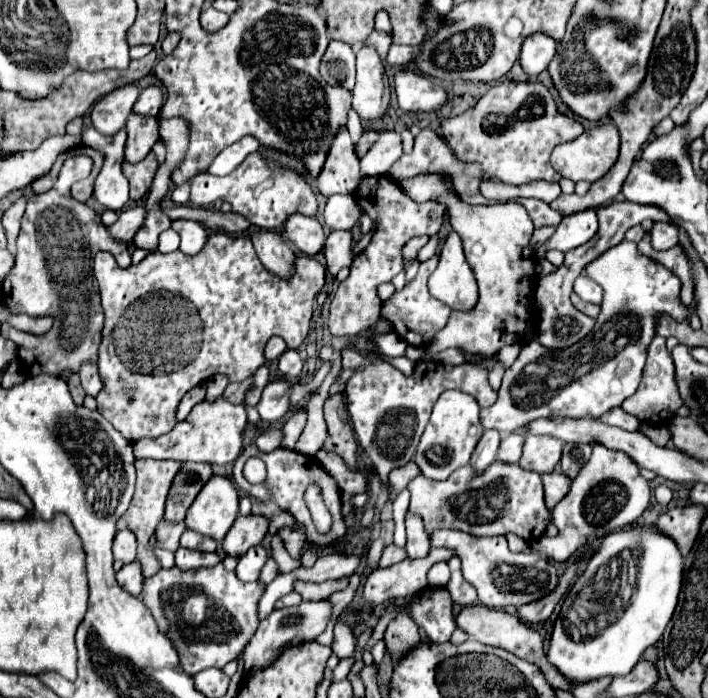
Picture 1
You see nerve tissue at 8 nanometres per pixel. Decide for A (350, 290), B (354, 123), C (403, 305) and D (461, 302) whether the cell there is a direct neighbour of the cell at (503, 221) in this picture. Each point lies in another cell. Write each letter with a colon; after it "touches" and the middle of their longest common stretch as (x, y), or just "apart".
A: touches (423, 201)
B: apart
C: touches (441, 329)
D: touches (472, 271)

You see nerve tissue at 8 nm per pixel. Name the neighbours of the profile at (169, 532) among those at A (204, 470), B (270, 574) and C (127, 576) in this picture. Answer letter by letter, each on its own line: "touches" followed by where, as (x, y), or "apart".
A: touches (172, 522)
B: apart
C: apart

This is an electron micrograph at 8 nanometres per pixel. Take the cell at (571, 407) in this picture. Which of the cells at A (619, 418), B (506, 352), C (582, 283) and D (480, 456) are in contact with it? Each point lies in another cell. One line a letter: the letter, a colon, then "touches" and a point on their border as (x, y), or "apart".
A: touches (608, 411)
B: touches (516, 358)
C: touches (596, 283)
D: touches (494, 429)

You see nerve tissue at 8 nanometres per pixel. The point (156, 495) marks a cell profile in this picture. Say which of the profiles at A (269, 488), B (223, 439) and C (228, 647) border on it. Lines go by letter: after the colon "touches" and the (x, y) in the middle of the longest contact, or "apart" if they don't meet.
A: apart
B: touches (159, 459)
C: touches (153, 575)

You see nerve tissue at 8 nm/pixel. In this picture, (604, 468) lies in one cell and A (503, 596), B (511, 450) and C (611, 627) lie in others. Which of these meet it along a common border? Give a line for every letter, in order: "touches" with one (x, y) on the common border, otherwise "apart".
A: touches (541, 555)
B: apart
C: touches (615, 531)

